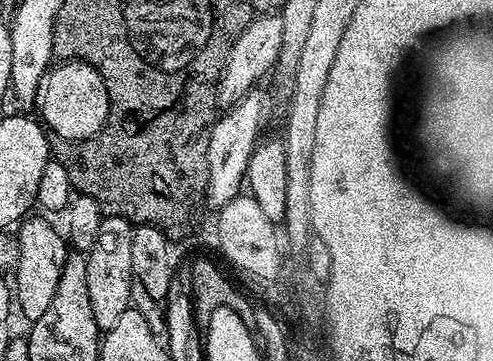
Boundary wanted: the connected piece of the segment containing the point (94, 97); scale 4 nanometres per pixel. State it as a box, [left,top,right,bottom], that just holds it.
[37,59,109,141]

